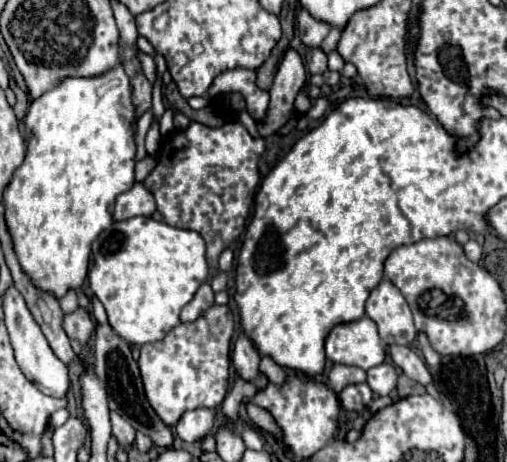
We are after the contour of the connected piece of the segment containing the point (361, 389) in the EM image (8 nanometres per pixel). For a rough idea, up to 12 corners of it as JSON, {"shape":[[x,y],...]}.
{"shape":[[365,382],[341,390],[347,412],[363,412],[373,400]]}

